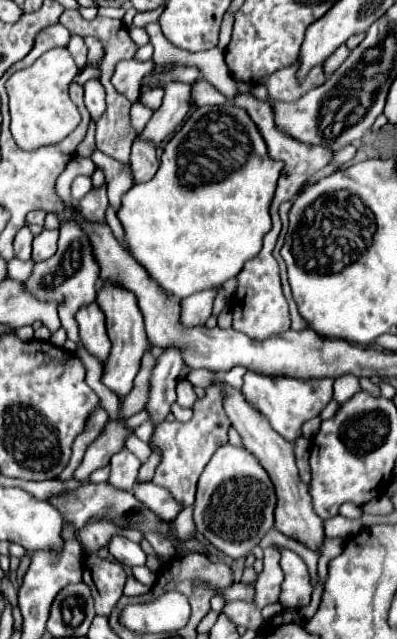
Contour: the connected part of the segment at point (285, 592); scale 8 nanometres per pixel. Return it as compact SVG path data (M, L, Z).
M282 546L276 548L280 552L280 568L284 572L284 582L278 602L282 604L282 608L304 608L312 596L308 568L304 560L292 550L286 550Z

